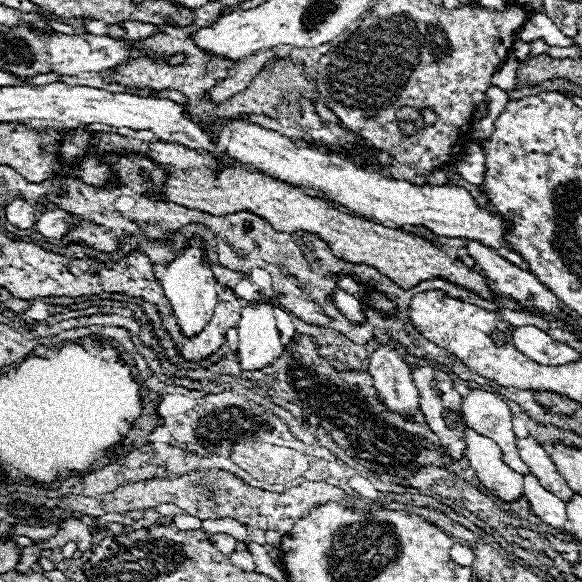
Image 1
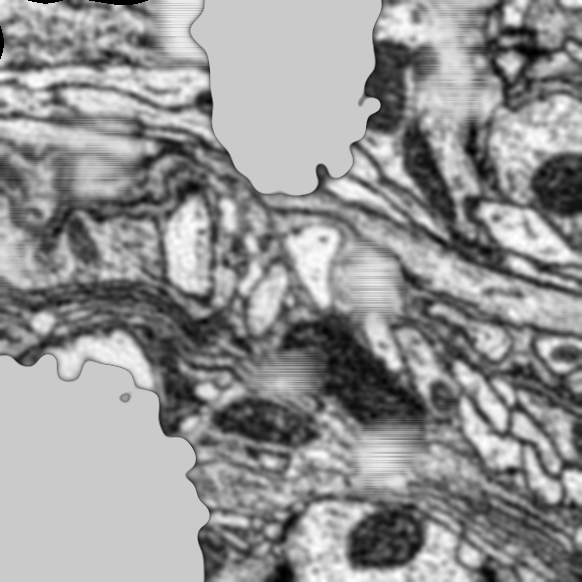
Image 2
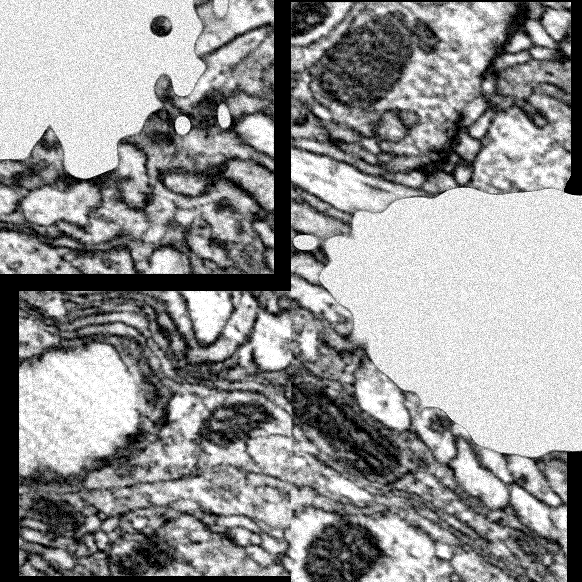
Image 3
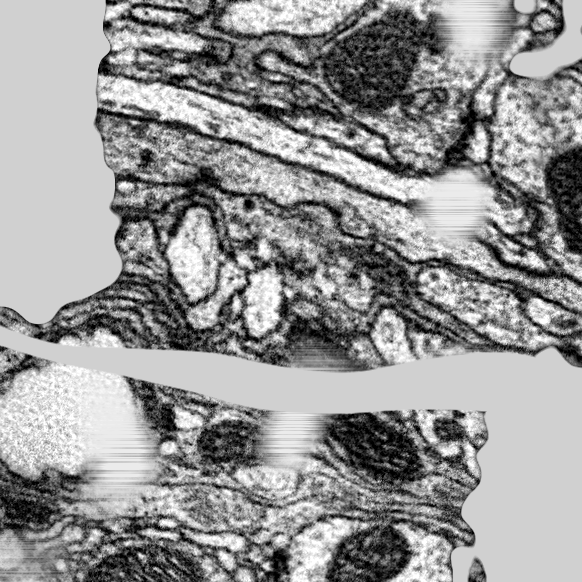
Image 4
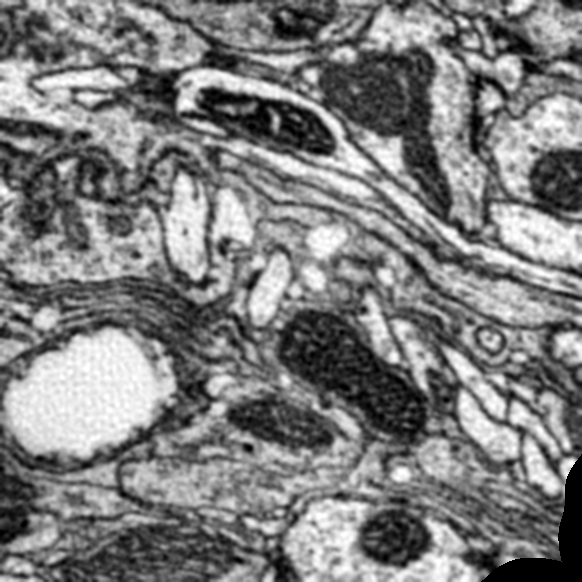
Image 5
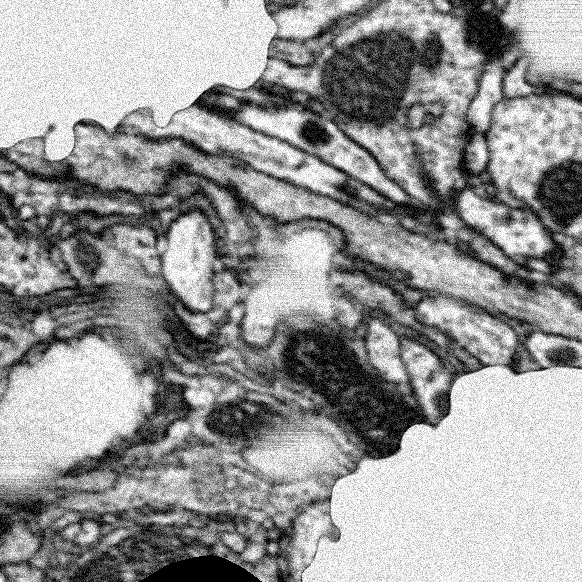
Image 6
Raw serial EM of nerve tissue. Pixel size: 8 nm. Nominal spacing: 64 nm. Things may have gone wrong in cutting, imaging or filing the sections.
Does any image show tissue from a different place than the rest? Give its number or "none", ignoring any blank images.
none

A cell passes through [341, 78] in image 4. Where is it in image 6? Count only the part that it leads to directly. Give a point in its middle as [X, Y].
[405, 52]

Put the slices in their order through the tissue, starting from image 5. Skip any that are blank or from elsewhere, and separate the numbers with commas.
5, 2, 6, 4, 1, 3

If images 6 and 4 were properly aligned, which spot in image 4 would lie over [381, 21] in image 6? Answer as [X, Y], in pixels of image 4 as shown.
[382, 15]

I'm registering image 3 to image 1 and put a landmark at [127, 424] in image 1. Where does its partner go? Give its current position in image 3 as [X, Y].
[145, 417]

